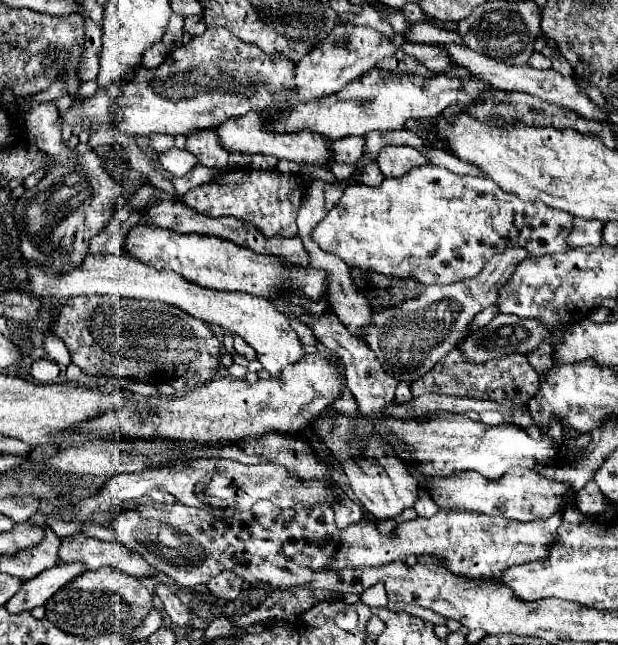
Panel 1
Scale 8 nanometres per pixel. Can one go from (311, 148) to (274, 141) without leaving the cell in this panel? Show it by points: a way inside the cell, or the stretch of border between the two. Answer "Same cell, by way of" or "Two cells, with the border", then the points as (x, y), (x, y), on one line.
Same cell, by way of (293, 153)

